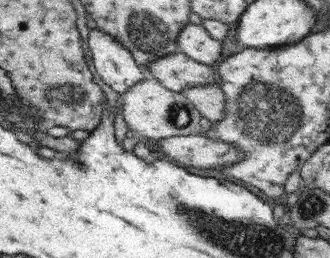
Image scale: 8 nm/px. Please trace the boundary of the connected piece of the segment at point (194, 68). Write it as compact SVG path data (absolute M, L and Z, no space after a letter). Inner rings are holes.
M177 53L146 68L149 77L154 77L169 90L182 93L186 88L213 82L211 66L197 63L184 53Z

